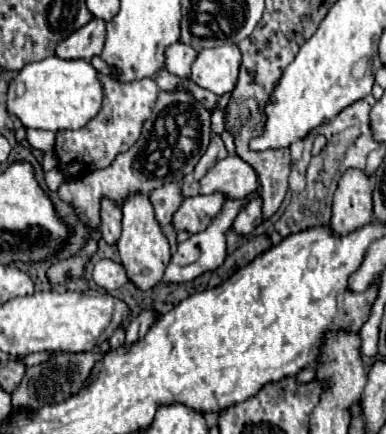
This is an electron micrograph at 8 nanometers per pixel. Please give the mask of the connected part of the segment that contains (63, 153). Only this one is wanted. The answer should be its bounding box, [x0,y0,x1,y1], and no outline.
[54,73,158,177]

